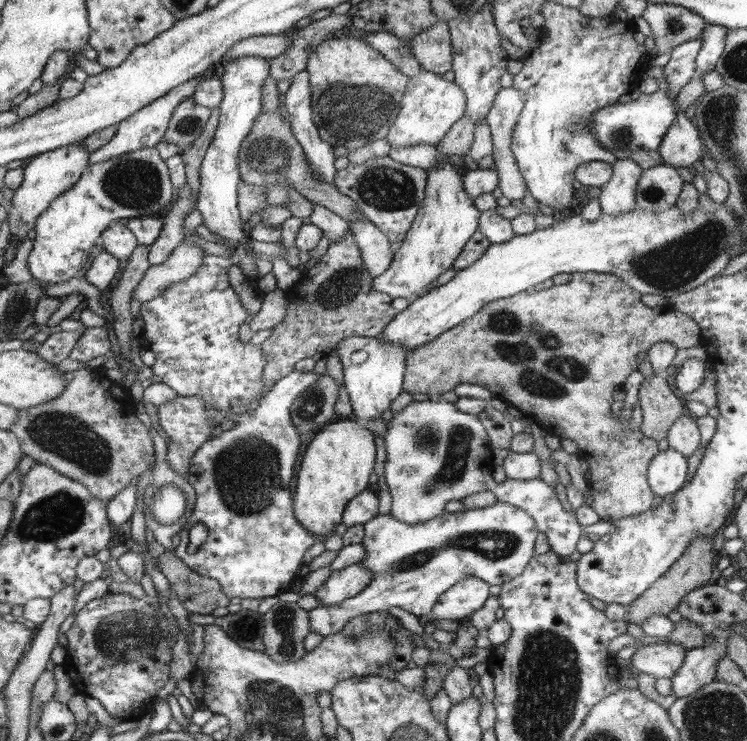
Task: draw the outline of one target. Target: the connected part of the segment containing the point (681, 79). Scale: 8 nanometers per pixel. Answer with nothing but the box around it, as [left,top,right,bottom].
[663,39,701,92]

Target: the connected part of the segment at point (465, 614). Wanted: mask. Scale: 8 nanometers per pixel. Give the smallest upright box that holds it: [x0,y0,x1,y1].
[430,575,489,622]

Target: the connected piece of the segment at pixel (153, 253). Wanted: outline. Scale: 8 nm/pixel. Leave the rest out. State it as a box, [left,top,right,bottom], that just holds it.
[148,183,194,266]

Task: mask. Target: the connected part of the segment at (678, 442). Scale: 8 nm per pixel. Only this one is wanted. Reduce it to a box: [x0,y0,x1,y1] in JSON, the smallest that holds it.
[668,416,701,457]

